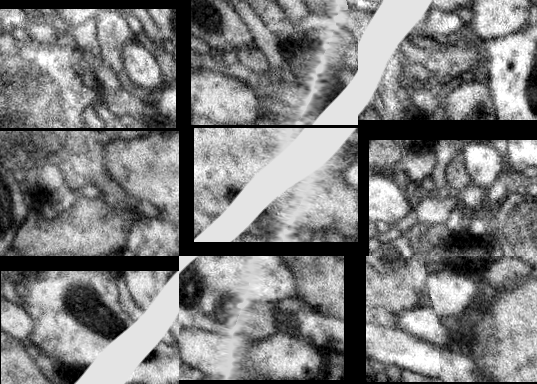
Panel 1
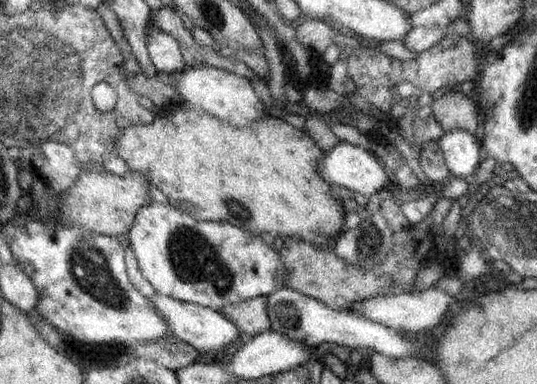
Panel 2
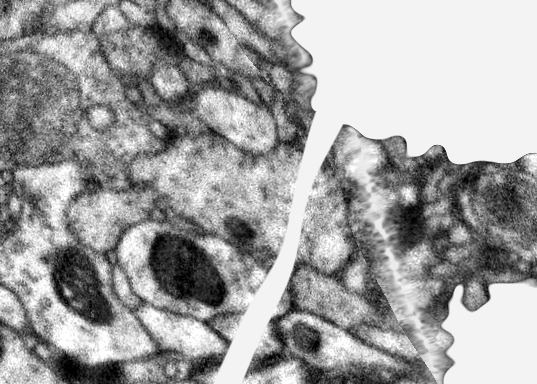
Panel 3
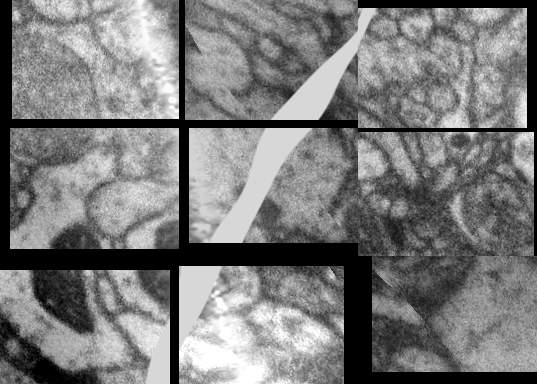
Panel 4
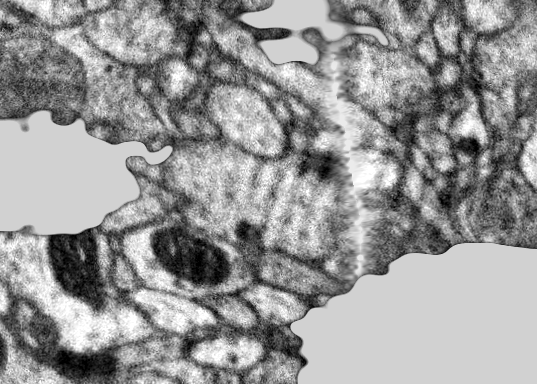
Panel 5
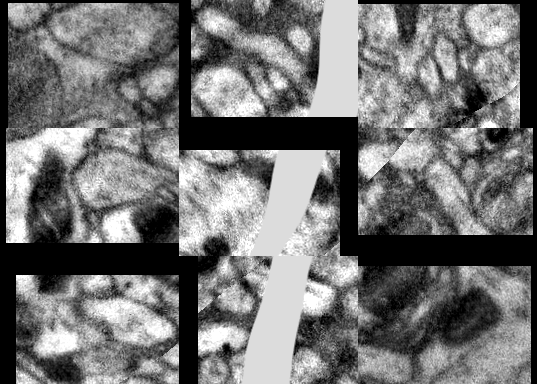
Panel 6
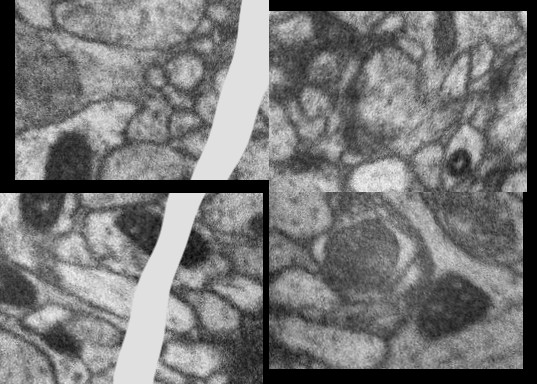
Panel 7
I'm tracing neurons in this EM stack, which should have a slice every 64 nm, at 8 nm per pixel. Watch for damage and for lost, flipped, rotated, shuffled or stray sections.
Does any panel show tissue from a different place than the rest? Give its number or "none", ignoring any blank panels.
none

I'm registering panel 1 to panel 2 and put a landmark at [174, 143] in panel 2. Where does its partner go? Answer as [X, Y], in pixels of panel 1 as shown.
[171, 158]

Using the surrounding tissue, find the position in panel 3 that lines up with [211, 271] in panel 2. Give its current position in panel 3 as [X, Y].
[201, 284]

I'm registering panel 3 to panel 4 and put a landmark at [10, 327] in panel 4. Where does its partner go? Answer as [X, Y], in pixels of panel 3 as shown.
[27, 319]

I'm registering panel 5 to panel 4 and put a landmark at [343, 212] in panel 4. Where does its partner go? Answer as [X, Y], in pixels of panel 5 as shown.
[342, 253]

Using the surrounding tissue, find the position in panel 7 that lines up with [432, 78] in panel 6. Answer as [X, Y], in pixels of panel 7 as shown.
[462, 69]

